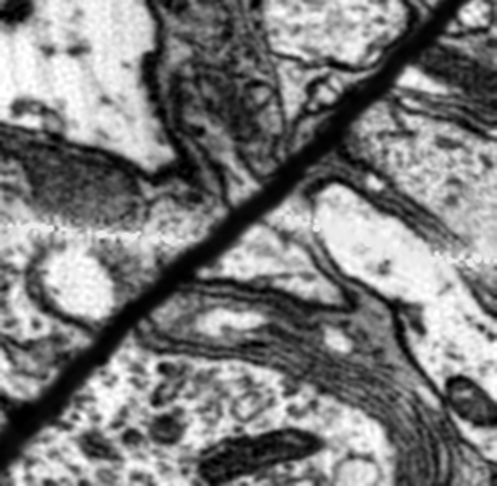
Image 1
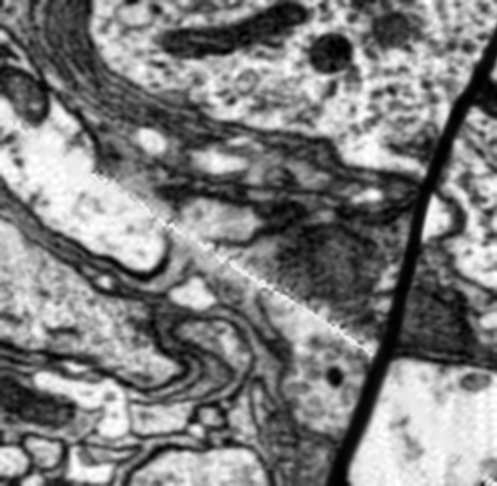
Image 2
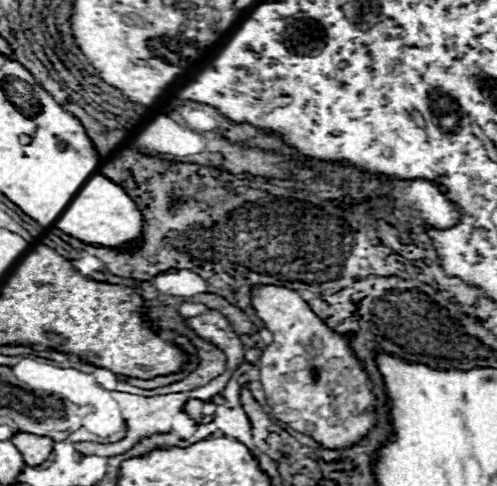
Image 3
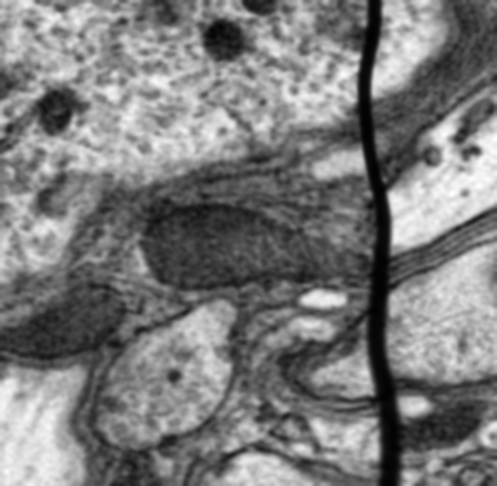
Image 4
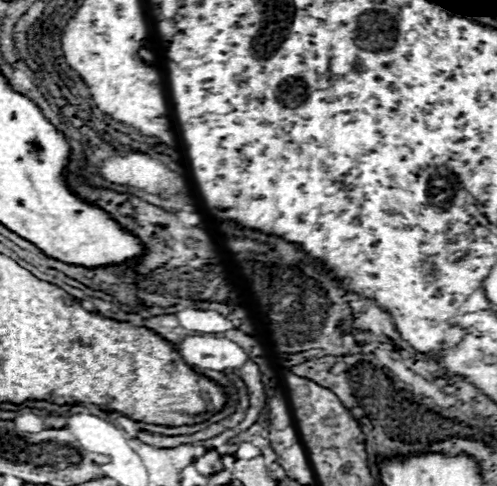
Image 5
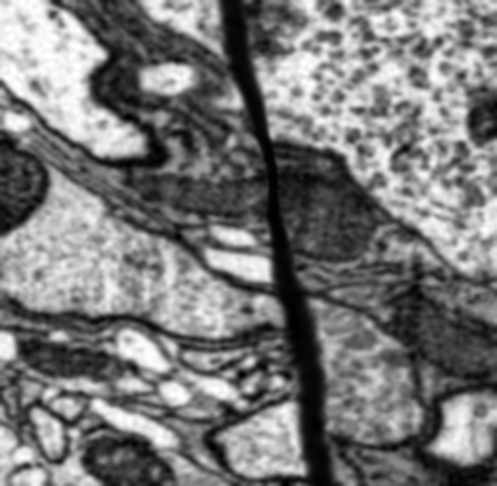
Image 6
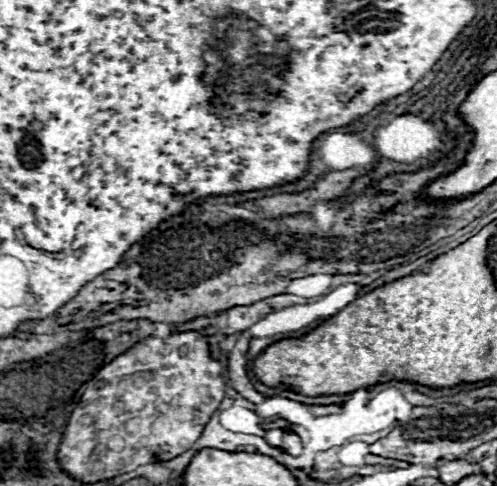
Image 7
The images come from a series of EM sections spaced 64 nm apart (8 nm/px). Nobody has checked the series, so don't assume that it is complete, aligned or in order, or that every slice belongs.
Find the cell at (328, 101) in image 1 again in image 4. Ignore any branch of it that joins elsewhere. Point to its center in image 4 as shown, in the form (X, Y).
(291, 429)

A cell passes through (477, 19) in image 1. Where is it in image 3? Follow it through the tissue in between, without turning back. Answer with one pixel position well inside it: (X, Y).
(0, 458)

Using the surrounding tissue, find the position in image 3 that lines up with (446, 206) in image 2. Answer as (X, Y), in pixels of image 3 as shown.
(450, 201)

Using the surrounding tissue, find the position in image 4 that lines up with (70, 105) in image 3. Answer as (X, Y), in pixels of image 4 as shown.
(430, 115)

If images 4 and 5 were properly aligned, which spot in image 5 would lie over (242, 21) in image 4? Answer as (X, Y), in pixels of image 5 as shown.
(276, 71)

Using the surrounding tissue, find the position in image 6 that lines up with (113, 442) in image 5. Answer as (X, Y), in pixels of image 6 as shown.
(148, 353)

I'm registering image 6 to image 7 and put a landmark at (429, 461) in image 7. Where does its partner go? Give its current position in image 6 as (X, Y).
(95, 401)

